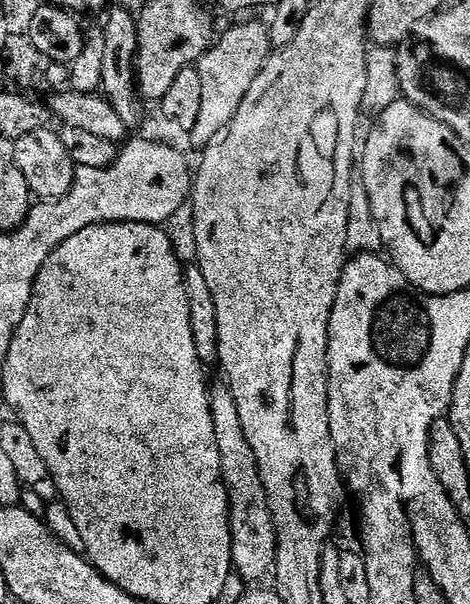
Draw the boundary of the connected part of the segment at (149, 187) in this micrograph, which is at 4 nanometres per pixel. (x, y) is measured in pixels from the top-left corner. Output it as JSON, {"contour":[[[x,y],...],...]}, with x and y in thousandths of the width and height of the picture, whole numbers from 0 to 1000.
{"contour":[[[270,232],[257,242],[255,252],[243,262],[243,272],[232,273],[226,280],[213,276],[179,276],[177,273],[164,275],[157,283],[157,303],[149,313],[149,333],[140,333],[140,339],[132,339],[132,366],[123,366],[123,379],[132,379],[132,373],[149,373],[149,379],[166,379],[166,373],[181,373],[183,366],[191,366],[191,359],[200,359],[202,373],[223,373],[228,366],[296,366],[309,373],[343,374],[345,366],[353,366],[360,359],[370,359],[387,346],[387,338],[398,338],[400,328],[409,320],[409,280],[396,275],[396,267],[368,247],[362,240],[343,240],[336,233],[279,233]]]}

